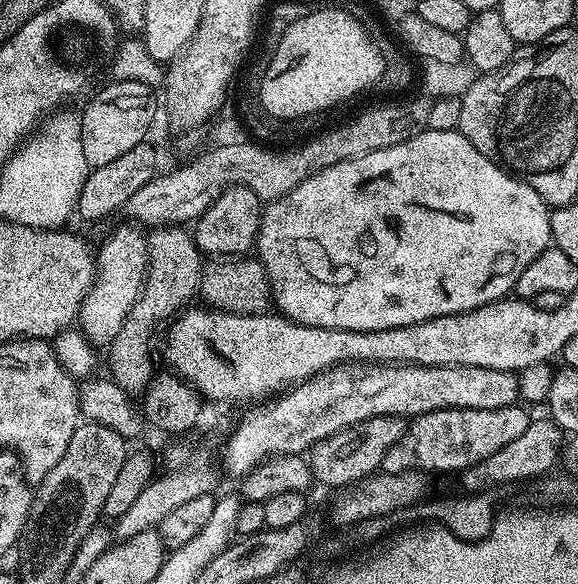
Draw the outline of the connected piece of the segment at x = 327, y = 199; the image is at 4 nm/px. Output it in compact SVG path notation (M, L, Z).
M422 129L391 147L376 149L372 153L364 153L364 157L340 161L336 165L328 165L300 181L296 189L292 189L282 198L267 202L265 207L258 224L256 258L266 270L273 306L291 323L299 323L305 327L327 327L333 331L396 329L404 325L416 325L432 317L464 313L507 298L513 292L520 273L524 273L524 269L532 265L534 258L552 243L550 211L545 201L527 183L488 161L488 157L481 155L472 145L472 141L465 139L457 129Z

